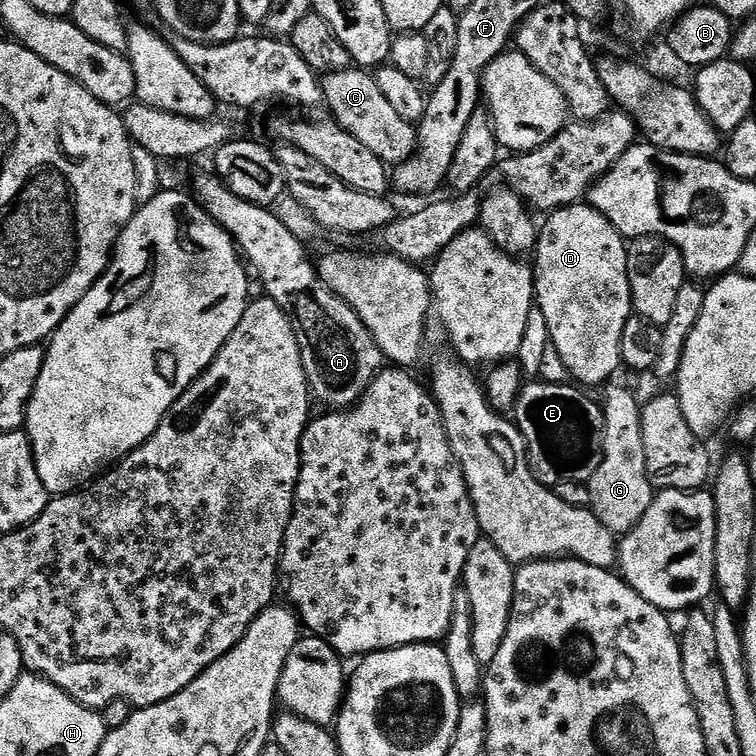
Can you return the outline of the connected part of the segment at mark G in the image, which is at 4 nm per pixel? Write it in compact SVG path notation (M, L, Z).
M628 388L607 389L608 397L602 400L604 409L604 457L594 474L594 478L587 483L591 511L614 534L627 534L632 527L646 514L646 510L652 505L654 489L652 481L648 479L646 470L646 450L642 446L642 422L640 421L641 401L636 401L636 396Z

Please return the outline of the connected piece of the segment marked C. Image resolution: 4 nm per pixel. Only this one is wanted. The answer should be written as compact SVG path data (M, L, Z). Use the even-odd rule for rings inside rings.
M351 66L341 72L329 72L323 77L322 87L324 104L332 111L331 119L350 134L354 134L354 138L358 138L362 146L370 149L370 154L374 154L389 166L402 164L416 155L417 125L395 112L394 106L390 106L386 94L382 94L371 71Z

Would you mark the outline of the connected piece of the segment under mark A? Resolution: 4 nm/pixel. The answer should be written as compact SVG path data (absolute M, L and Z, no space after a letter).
M321 281L316 283L316 288L312 292L300 292L300 296L309 296L308 300L292 300L290 315L294 321L298 346L302 354L302 366L306 370L308 387L311 395L316 396L325 404L328 410L347 410L353 404L357 404L366 390L374 382L376 373L385 367L386 361L378 342L366 330L366 326L358 314L345 300L339 300L332 291L329 290Z

